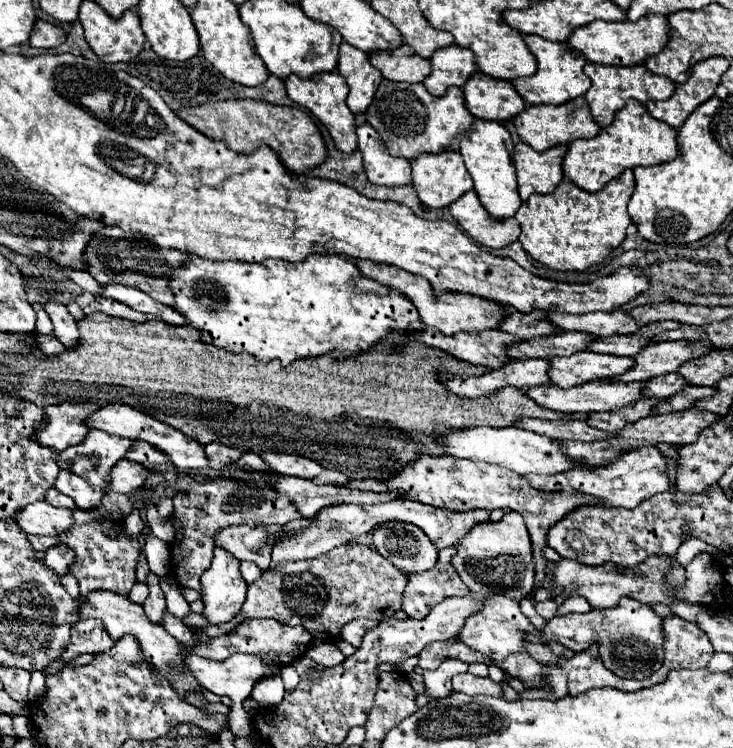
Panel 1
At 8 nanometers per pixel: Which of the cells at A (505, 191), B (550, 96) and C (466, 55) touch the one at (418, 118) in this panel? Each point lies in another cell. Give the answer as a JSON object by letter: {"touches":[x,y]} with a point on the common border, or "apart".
{"A":{"touches":[464,134]},"B":"apart","C":{"touches":[442,94]}}

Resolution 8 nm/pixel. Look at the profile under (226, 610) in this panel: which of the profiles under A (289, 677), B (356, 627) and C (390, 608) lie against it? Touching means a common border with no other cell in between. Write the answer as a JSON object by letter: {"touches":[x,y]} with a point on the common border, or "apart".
{"A":"apart","B":"apart","C":{"touches":[244,600]}}

